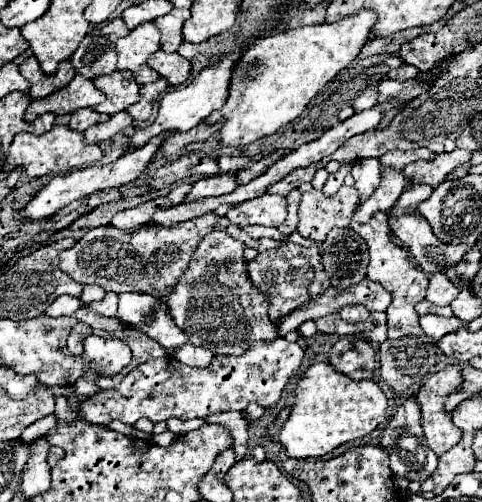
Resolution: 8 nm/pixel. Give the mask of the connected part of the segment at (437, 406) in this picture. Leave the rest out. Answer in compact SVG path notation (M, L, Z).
M447 365L439 373L431 375L425 385L417 393L417 401L423 409L423 431L427 445L437 453L443 455L461 439L461 431L455 429L451 421L451 413L443 411L443 403L447 395L461 387L461 367Z

